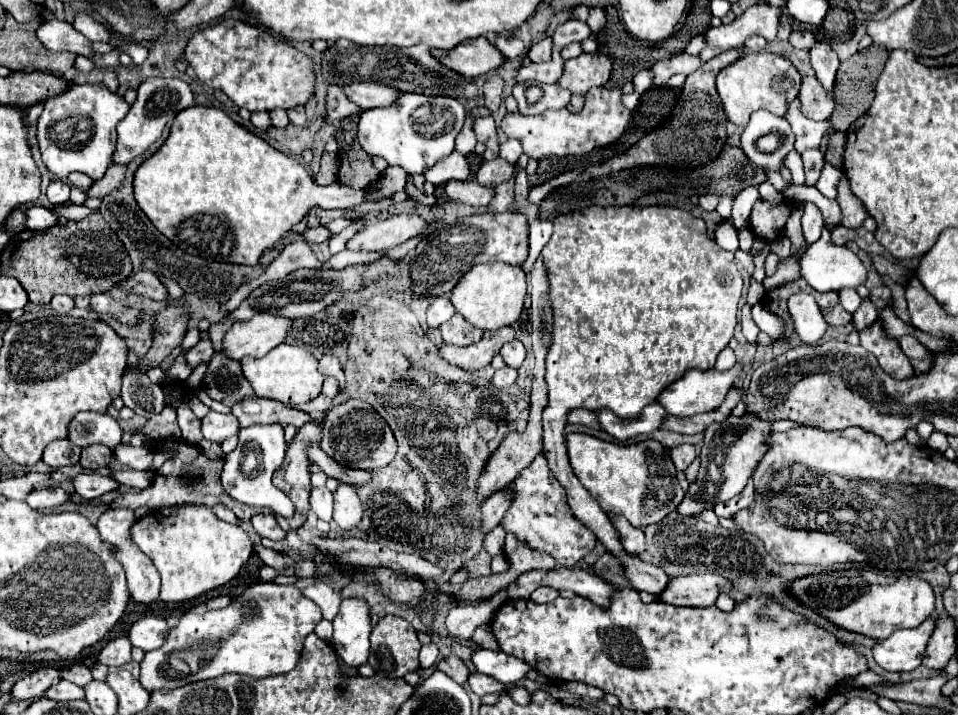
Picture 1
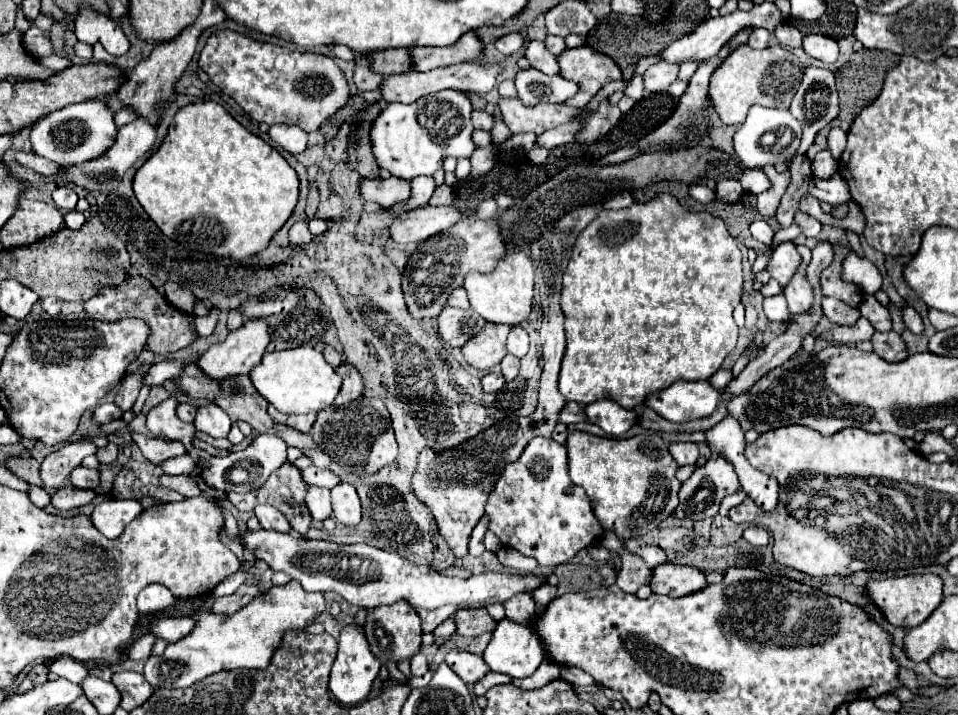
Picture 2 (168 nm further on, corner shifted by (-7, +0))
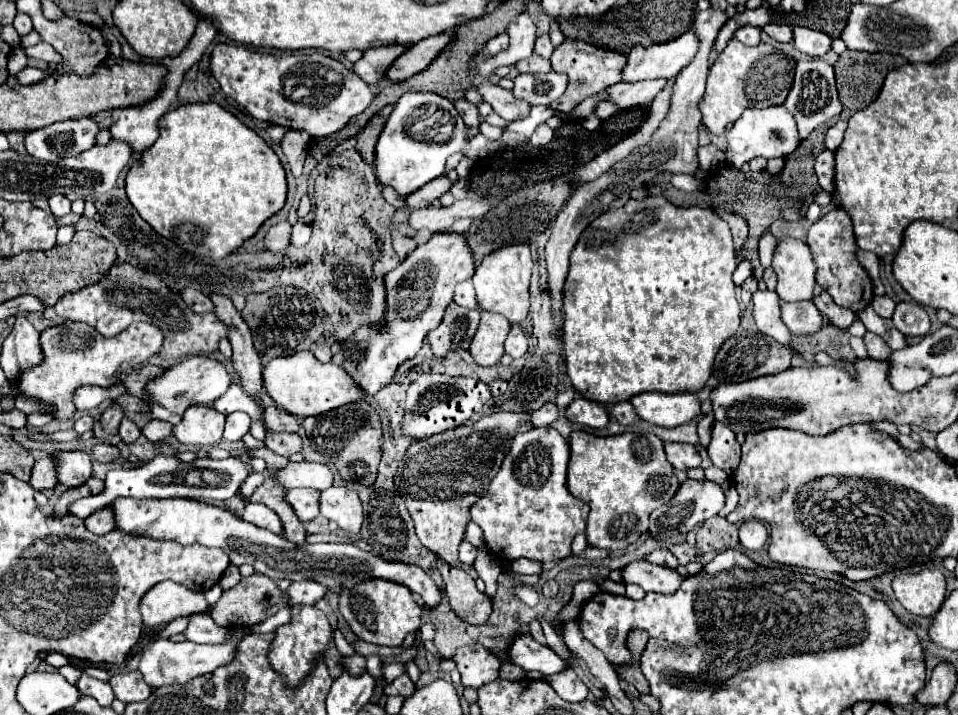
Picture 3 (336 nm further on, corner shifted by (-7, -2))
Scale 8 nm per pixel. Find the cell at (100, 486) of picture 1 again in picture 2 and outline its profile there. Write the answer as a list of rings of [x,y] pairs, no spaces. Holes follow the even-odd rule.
[[[83,466],[73,468],[69,480],[71,480],[71,484],[73,484],[75,488],[83,488],[83,490],[95,490],[95,488],[101,484],[99,472],[97,472],[97,470],[83,468]]]

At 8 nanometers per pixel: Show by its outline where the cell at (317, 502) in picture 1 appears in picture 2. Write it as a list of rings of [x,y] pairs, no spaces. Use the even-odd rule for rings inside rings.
[[[311,486],[307,492],[305,500],[313,520],[325,520],[333,514],[333,504],[331,504],[331,492],[327,488],[315,488]]]

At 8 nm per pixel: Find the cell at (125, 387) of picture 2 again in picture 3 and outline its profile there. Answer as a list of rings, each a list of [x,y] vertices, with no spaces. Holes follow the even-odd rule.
[[[111,404],[109,410],[105,410],[105,412],[101,414],[101,420],[99,420],[99,422],[101,422],[101,426],[103,426],[105,432],[117,434],[119,424],[121,424],[121,418],[123,418],[123,410],[121,410],[117,404]]]

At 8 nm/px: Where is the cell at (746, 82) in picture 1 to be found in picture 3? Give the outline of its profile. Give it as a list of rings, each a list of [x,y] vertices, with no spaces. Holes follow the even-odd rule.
[[[729,40],[725,50],[717,56],[717,60],[709,68],[707,90],[699,102],[701,124],[711,134],[723,134],[727,126],[731,126],[737,118],[741,118],[745,108],[767,108],[783,104],[793,84],[795,76],[795,60],[785,52],[777,50],[771,44],[745,46],[739,40]]]

